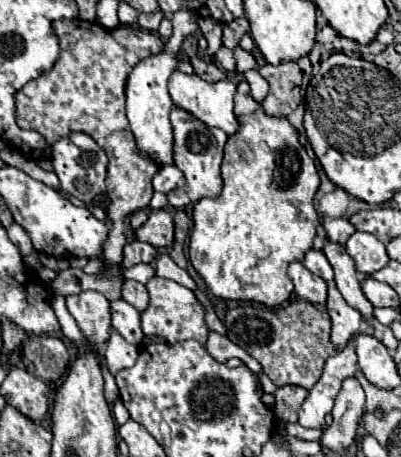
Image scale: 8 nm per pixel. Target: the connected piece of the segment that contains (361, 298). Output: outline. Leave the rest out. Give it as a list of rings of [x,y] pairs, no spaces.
[[[326,242],[324,246],[324,254],[328,258],[328,262],[334,268],[336,274],[336,286],[340,290],[340,294],[344,296],[344,300],[356,308],[368,322],[374,318],[372,310],[374,306],[368,302],[368,298],[364,296],[364,292],[360,290],[360,282],[356,278],[356,268],[354,268],[354,260],[346,254],[344,246],[334,244],[334,242]]]

